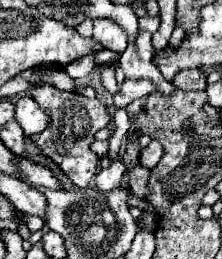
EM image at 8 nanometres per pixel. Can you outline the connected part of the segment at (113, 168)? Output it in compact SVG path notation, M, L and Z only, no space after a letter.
M114 161L110 167L102 169L102 171L96 175L96 187L98 187L100 191L112 191L112 189L120 187L124 171L126 171L124 163L122 163L122 161Z

